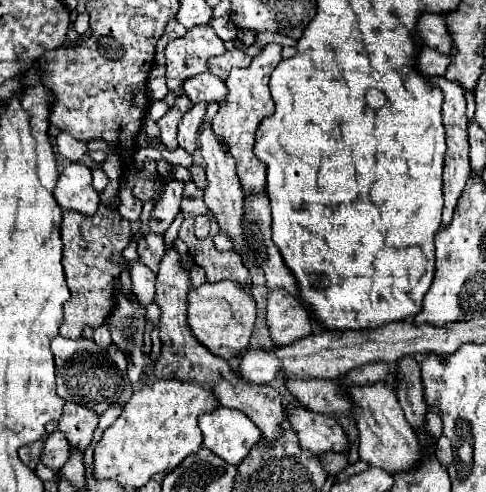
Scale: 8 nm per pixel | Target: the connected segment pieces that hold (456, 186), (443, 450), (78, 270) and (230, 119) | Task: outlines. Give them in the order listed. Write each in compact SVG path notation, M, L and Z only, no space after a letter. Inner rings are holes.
M432 78L432 84L438 86L444 92L444 106L442 106L442 120L444 120L444 130L446 130L446 162L444 162L444 212L442 212L442 228L450 224L456 200L460 198L468 178L470 178L470 160L468 160L468 118L466 118L466 100L464 100L464 90L446 78Z
M440 436L440 438L438 438L436 456L438 456L438 460L440 460L444 466L450 466L454 454L452 454L452 448L450 448L450 440L448 440L446 436Z
M108 152L107 159L102 163L102 169L109 178L106 190L100 194L102 204L92 218L86 218L74 210L66 210L62 218L62 242L64 242L64 274L70 288L70 300L64 304L64 322L60 326L60 334L66 338L78 338L84 326L98 328L106 322L106 316L114 310L114 292L118 288L120 272L128 268L128 262L122 256L122 250L130 244L132 230L130 222L122 218L116 210L106 208L104 204L112 200L119 179L123 174L123 162L118 154ZM82 218L84 218L84 236L82 236Z
M268 44L268 46L264 46L264 50L258 56L254 56L254 60L248 68L234 68L226 80L226 86L230 90L228 102L220 106L218 114L212 120L214 134L218 136L218 140L222 140L226 144L228 152L232 154L232 158L236 162L236 174L240 178L244 194L246 192L252 192L252 194L264 192L264 186L266 186L266 168L262 162L258 162L258 158L254 156L252 150L254 150L254 136L256 136L260 122L266 116L274 114L274 102L272 102L270 90L268 90L268 80L270 80L272 70L282 60L280 52L282 52L282 46Z

